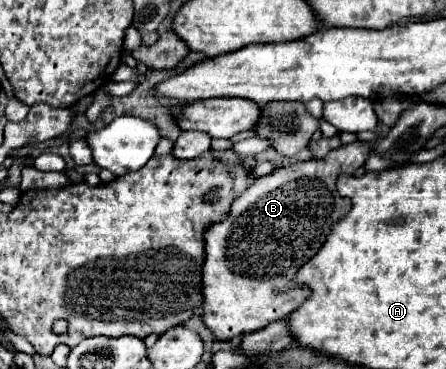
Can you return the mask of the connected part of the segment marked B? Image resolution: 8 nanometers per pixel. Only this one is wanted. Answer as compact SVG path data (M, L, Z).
M354 141L330 151L326 159L278 167L270 175L254 179L220 223L206 227L206 265L202 265L202 323L218 341L264 329L272 321L290 315L308 295L306 289L276 293L286 287L298 269L308 263L326 237L332 223L344 217L348 201L336 189L338 175L352 175L370 155L370 143Z

